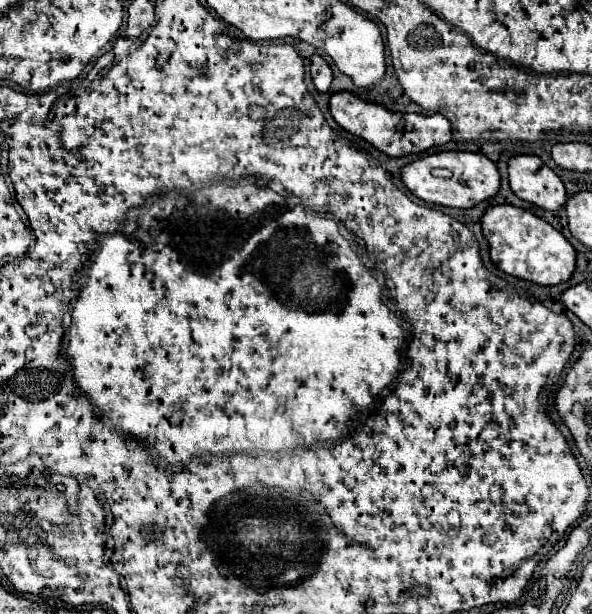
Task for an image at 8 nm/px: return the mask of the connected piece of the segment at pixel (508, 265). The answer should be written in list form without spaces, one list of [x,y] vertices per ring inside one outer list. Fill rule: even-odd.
[[[494,205],[482,217],[482,231],[490,245],[490,257],[508,275],[538,283],[560,285],[576,271],[576,251],[570,241],[544,219],[514,205]]]

